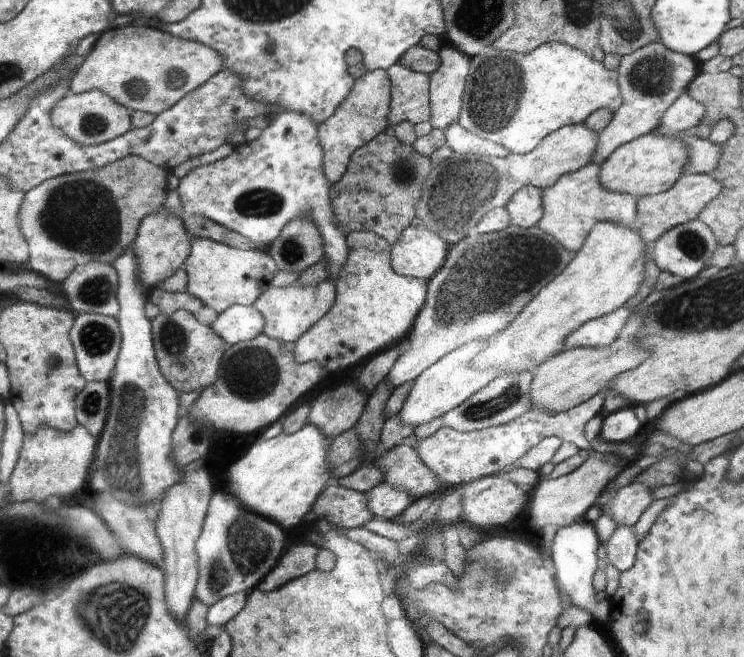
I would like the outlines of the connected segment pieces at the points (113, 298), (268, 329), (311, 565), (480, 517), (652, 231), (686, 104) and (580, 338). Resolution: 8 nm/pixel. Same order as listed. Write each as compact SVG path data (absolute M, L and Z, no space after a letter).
M92 261L79 266L62 284L77 313L100 313L118 318L121 311L119 270L112 263Z
M332 278L312 286L294 282L287 287L270 287L255 300L253 307L263 313L265 327L262 334L285 343L295 343L332 308L337 294L338 290Z
M310 542L293 546L285 554L284 560L281 560L281 565L276 568L272 576L267 575L267 578L263 580L264 584L259 584L258 589L262 590L262 592L270 592L276 584L280 584L280 578L284 574L286 574L284 580L290 580L294 576L300 576L300 574L316 570L315 558L318 552L319 548Z
M504 474L482 477L481 479L472 481L471 483L464 484L457 489L461 492L464 522L466 522L468 526L473 526L482 530L484 533L486 533L487 528L498 528L498 526L508 524L508 522L514 520L522 510L525 510L525 512L528 510L525 509L524 506L529 504L528 495L530 495L530 493L526 494L526 492L522 492L522 490L518 488L517 484L506 480Z
M685 171L674 187L661 193L640 197L637 230L643 237L646 246L651 247L671 228L698 218L704 208L720 192L723 192L722 186L723 184L709 173L688 173Z
M684 91L664 114L660 122L660 131L668 133L685 132L688 128L700 124L707 108L694 100L689 92Z
M620 307L620 310L612 312L612 316L601 316L584 323L574 334L570 334L560 352L576 347L607 347L607 344L612 344L618 339L620 329L632 313L632 310Z

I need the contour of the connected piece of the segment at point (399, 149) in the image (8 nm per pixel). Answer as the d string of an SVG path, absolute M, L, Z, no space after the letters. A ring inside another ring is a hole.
M390 130L364 144L360 152L354 152L351 157L352 168L347 168L348 176L339 180L340 184L332 185L333 210L340 226L346 234L354 231L374 232L392 245L396 244L406 226L416 216L416 203L422 197L427 176L433 170L430 158L420 154L413 145L401 141Z

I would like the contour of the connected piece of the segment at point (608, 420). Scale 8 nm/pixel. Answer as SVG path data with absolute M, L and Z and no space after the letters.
M626 407L604 416L599 437L606 441L623 443L637 434L641 427L633 408Z

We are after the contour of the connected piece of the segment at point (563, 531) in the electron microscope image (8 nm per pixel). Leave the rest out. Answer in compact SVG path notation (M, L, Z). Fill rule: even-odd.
M586 519L576 520L571 525L560 527L553 540L547 546L550 552L550 558L555 561L556 578L560 581L562 595L566 598L566 605L573 605L587 610L592 618L593 624L604 624L610 619L610 604L598 604L596 602L596 592L592 588L592 578L598 566L596 550L600 544L598 534L594 536L592 523Z

